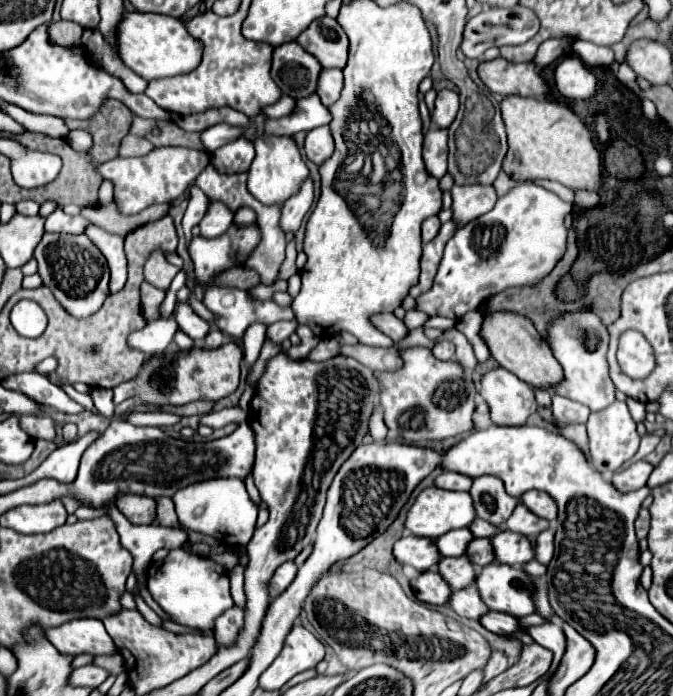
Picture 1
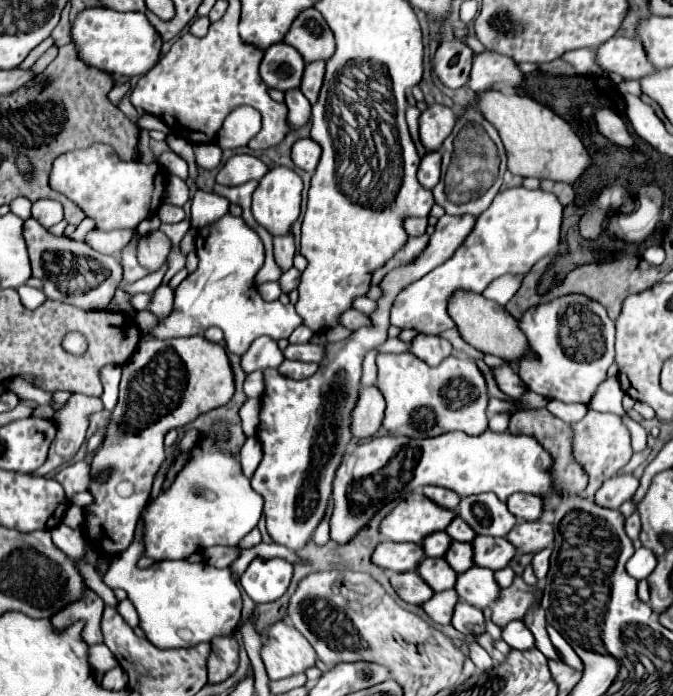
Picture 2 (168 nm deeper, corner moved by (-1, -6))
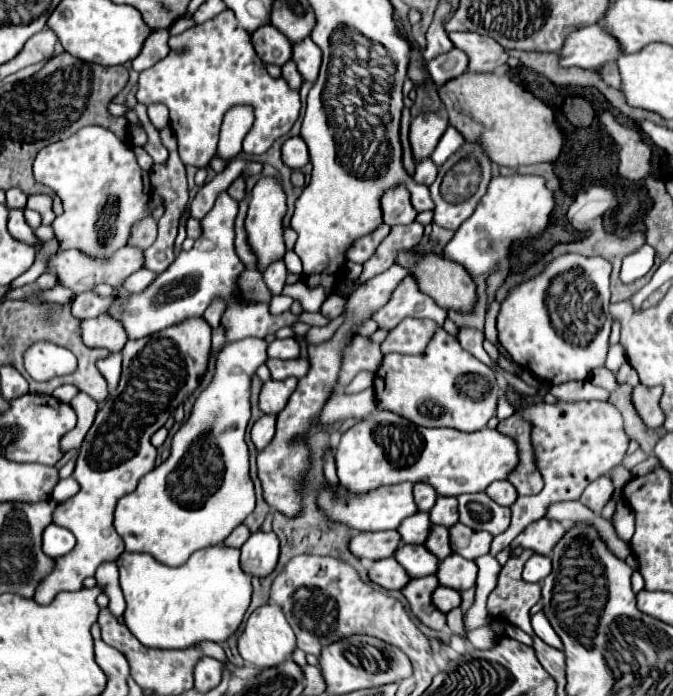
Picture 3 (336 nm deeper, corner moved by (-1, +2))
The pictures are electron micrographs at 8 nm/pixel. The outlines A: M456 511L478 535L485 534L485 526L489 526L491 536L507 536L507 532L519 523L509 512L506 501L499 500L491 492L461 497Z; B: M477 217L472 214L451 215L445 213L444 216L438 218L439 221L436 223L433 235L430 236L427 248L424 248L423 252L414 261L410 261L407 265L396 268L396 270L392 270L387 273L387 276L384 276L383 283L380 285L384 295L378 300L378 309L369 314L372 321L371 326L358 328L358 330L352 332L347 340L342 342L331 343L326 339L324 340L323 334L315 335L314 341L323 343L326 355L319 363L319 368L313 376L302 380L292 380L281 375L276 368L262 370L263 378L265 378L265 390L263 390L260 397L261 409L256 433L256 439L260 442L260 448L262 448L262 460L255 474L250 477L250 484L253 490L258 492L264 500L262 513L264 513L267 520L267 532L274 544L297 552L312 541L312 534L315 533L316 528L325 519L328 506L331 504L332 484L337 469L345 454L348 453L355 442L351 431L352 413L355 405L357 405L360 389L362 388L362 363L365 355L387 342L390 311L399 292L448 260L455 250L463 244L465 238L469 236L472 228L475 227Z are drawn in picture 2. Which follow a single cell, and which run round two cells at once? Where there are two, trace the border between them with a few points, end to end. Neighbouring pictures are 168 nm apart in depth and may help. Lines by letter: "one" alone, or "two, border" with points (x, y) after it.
A: one
B: one

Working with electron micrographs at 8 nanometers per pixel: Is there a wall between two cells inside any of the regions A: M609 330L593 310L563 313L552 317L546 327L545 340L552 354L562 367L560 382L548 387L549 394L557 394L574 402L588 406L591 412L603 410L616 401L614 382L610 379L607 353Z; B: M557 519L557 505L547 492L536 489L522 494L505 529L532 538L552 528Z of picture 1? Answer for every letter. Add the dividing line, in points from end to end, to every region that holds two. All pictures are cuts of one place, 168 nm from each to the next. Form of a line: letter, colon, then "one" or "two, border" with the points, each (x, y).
A: one
B: two, border (519, 503), (536, 514), (552, 523)

